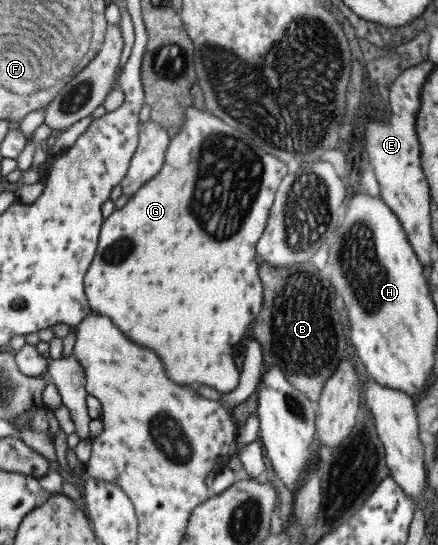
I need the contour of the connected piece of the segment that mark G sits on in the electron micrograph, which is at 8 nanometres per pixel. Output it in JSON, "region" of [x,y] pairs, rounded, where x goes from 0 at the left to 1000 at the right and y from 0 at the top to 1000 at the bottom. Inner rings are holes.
{"region":[[[422,198],[418,204],[420,226],[413,228],[413,235],[402,250],[397,250],[386,261],[374,301],[370,308],[363,312],[358,321],[352,321],[349,327],[342,328],[340,334],[329,336],[299,361],[295,361],[292,371],[276,383],[263,385],[249,398],[237,402],[235,413],[228,420],[228,429],[224,435],[224,451],[217,473],[205,483],[203,494],[199,495],[196,506],[192,508],[192,536],[196,538],[196,547],[201,549],[201,558],[205,560],[208,569],[217,569],[224,576],[249,582],[304,629],[313,629],[320,635],[331,635],[333,639],[349,640],[358,651],[363,651],[363,659],[372,659],[372,670],[377,670],[377,681],[381,681],[381,692],[397,699],[404,705],[459,705],[466,708],[486,710],[505,723],[532,717],[546,703],[548,697],[548,683],[541,679],[537,672],[537,662],[532,657],[541,651],[543,642],[548,639],[548,629],[553,626],[555,613],[566,606],[571,594],[580,589],[600,560],[600,521],[589,503],[589,464],[584,457],[584,446],[589,439],[596,435],[596,424],[605,420],[605,406],[610,406],[610,398],[614,398],[614,383],[623,380],[623,365],[628,365],[628,354],[632,354],[632,343],[637,343],[637,336],[642,336],[642,328],[646,328],[646,321],[655,317],[655,303],[646,299],[646,295],[637,295],[632,288],[623,288],[623,284],[610,284],[605,277],[591,277],[591,270],[582,270],[573,259],[564,259],[564,251],[559,251],[559,262],[550,262],[550,244],[541,240],[541,237],[532,237],[518,229],[507,218],[486,213],[482,207],[468,204],[463,207],[461,200],[445,198]]]}

